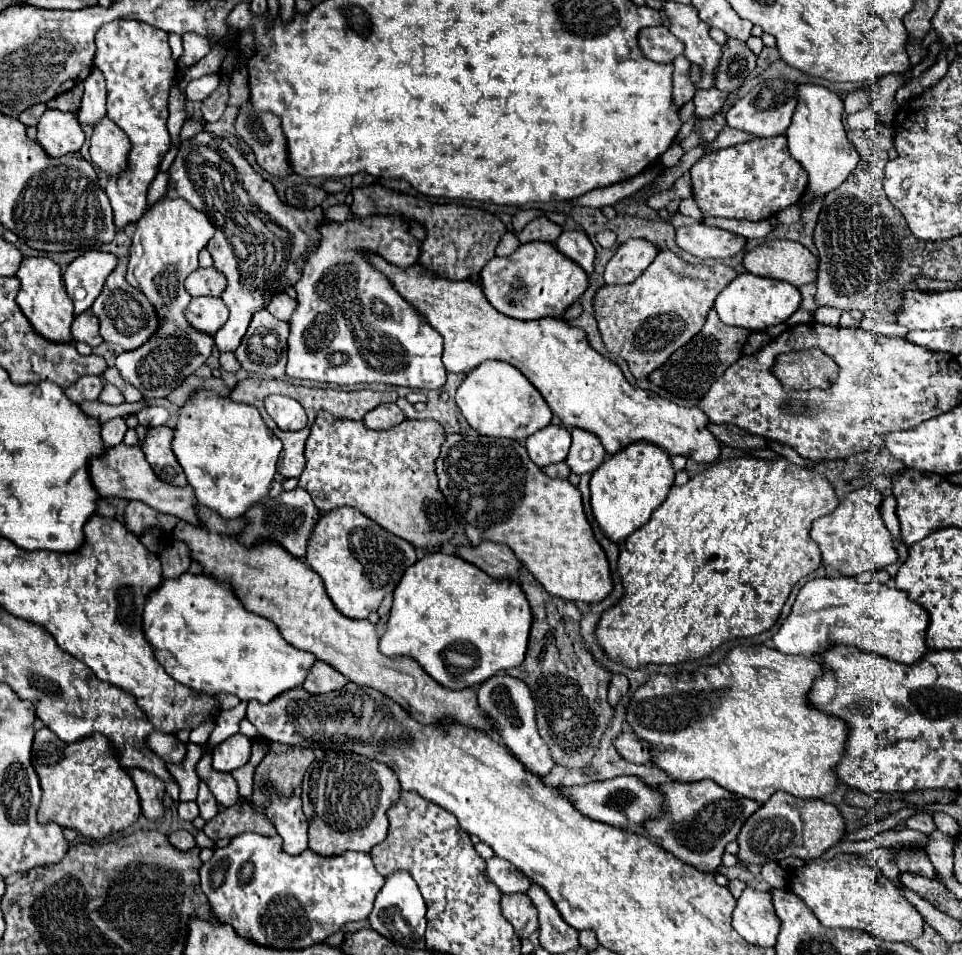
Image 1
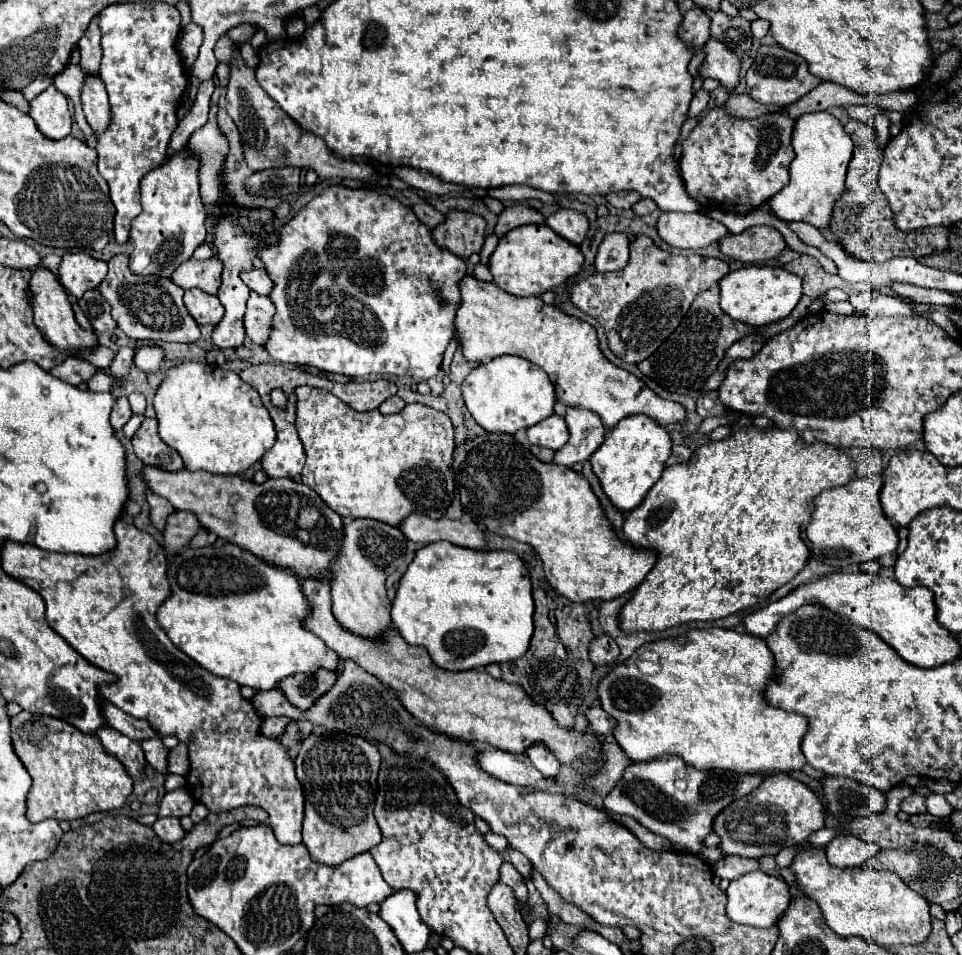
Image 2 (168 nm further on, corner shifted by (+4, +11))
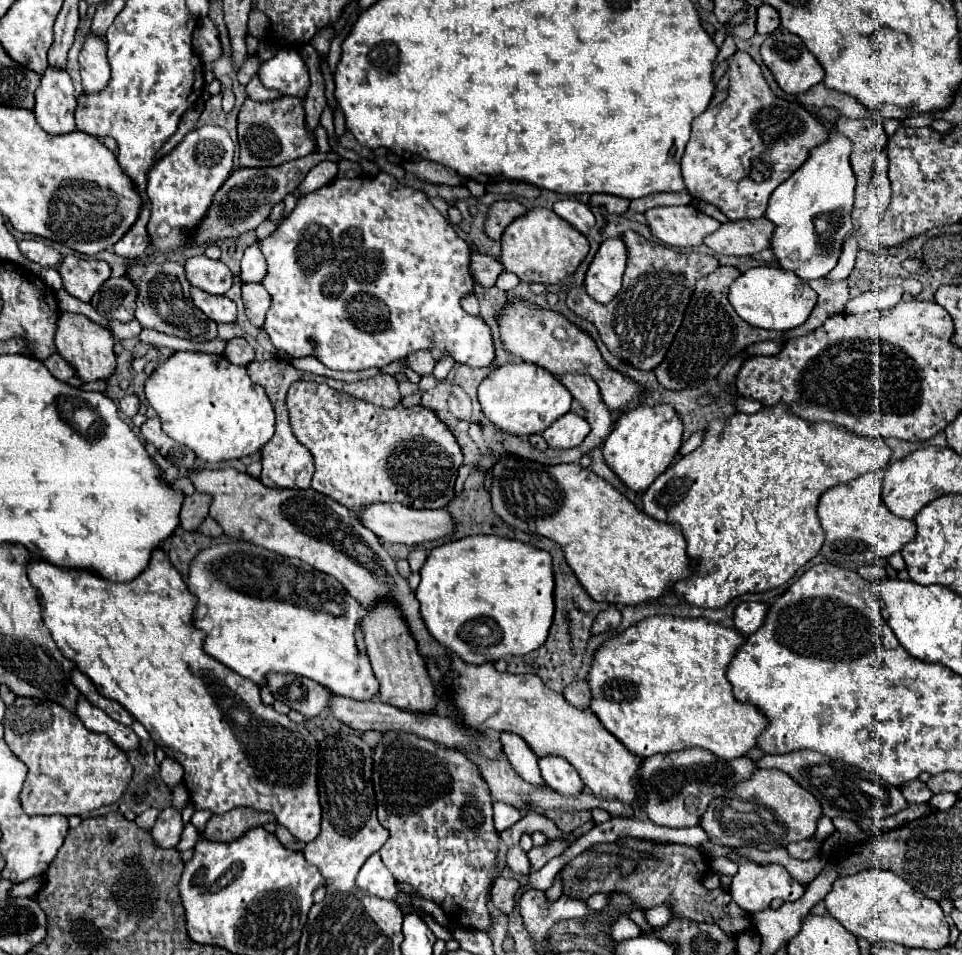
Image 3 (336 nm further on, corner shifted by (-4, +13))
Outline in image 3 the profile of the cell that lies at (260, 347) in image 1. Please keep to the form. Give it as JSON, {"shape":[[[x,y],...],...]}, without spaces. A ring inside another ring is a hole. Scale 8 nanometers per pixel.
{"shape":[[[244,284],[242,286],[242,300],[246,306],[248,320],[254,326],[264,328],[264,318],[266,318],[266,312],[270,310],[270,304],[272,304],[266,288],[262,284]]]}

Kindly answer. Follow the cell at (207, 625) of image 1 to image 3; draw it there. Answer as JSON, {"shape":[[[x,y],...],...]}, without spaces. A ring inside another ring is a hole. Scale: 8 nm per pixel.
{"shape":[[[228,542],[228,544],[216,544],[216,546],[210,546],[210,548],[204,548],[200,550],[192,560],[190,560],[190,574],[188,574],[188,590],[198,598],[198,604],[196,604],[196,616],[194,616],[194,628],[196,630],[202,630],[204,632],[204,650],[216,658],[218,662],[226,664],[228,668],[232,668],[234,672],[238,672],[240,676],[246,676],[250,680],[254,680],[256,684],[264,684],[266,682],[266,676],[270,672],[292,672],[292,674],[300,674],[300,676],[306,676],[306,678],[312,678],[320,684],[324,684],[328,690],[332,690],[334,694],[340,694],[340,696],[348,696],[348,698],[354,698],[354,700],[370,700],[376,690],[378,690],[378,680],[372,672],[372,666],[370,666],[370,660],[368,656],[360,654],[356,650],[356,644],[354,644],[354,628],[360,620],[360,604],[352,600],[352,596],[342,588],[342,584],[338,584],[332,576],[324,576],[320,574],[318,570],[312,570],[308,564],[300,562],[300,560],[288,560],[288,558],[282,558],[270,550],[264,550],[264,548],[258,548],[250,542]]]}

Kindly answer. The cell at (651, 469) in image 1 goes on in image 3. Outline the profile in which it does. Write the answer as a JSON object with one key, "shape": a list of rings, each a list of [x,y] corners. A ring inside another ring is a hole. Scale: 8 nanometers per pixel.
{"shape":[[[640,404],[628,408],[618,418],[614,430],[602,446],[602,454],[610,470],[634,492],[644,492],[674,460],[682,444],[682,422],[672,406]]]}

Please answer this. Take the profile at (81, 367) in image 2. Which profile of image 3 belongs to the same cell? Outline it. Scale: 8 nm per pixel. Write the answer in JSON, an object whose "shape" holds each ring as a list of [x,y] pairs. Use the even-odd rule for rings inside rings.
{"shape":[[[52,354],[50,358],[46,358],[44,366],[50,370],[50,374],[54,378],[58,378],[62,382],[68,382],[68,380],[72,380],[76,376],[76,370],[70,364],[66,364],[66,360],[60,354]]]}

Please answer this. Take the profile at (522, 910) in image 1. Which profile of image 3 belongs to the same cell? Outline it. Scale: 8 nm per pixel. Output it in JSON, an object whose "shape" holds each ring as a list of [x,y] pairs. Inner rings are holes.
{"shape":[[[498,876],[498,878],[494,880],[492,890],[490,890],[490,896],[492,896],[494,906],[496,906],[502,914],[510,916],[510,914],[514,912],[514,908],[516,908],[514,896],[516,896],[516,890],[518,890],[518,888],[520,888],[520,884],[518,884],[518,880],[514,880],[514,878]]]}

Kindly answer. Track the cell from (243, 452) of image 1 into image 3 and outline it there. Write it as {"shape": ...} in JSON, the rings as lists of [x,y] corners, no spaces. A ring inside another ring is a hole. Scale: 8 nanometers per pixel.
{"shape":[[[176,352],[166,362],[158,364],[154,374],[146,382],[146,398],[158,412],[164,432],[176,442],[188,446],[202,462],[226,462],[240,460],[254,452],[260,452],[264,444],[274,436],[276,416],[266,392],[254,384],[244,366],[236,366],[226,356],[198,354],[198,352]]]}

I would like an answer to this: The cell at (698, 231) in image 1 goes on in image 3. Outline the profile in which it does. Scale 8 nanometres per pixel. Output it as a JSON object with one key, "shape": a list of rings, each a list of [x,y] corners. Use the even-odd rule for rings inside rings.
{"shape":[[[658,206],[650,208],[646,218],[658,240],[678,248],[700,246],[708,234],[722,226],[716,218],[696,210],[694,206]]]}

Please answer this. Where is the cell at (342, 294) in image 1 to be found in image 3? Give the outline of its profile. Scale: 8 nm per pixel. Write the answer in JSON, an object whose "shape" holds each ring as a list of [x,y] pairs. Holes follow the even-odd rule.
{"shape":[[[380,172],[374,178],[366,178],[366,176],[342,178],[326,188],[322,186],[322,188],[306,194],[304,198],[298,200],[292,214],[268,238],[260,240],[258,246],[268,262],[268,274],[262,280],[262,284],[268,290],[268,294],[272,296],[272,308],[270,308],[270,314],[266,314],[266,332],[272,340],[274,348],[284,350],[292,358],[302,358],[302,356],[312,354],[324,366],[328,366],[332,370],[364,370],[364,368],[372,368],[372,366],[382,368],[386,364],[402,360],[420,350],[428,350],[436,362],[442,360],[442,356],[450,356],[454,362],[470,364],[470,366],[488,366],[494,360],[490,328],[484,324],[484,320],[480,316],[470,316],[460,306],[460,300],[474,292],[474,278],[470,274],[470,254],[472,254],[470,246],[454,232],[454,228],[428,202],[428,198],[422,192],[398,184],[396,178],[386,172]]]}

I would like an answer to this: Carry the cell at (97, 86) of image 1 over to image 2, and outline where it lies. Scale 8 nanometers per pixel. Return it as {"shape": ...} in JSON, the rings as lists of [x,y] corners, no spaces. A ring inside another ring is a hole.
{"shape":[[[98,16],[90,22],[86,34],[78,42],[82,60],[80,66],[86,74],[98,74],[100,68],[100,58],[102,58],[102,48],[100,48],[100,30],[98,30]]]}

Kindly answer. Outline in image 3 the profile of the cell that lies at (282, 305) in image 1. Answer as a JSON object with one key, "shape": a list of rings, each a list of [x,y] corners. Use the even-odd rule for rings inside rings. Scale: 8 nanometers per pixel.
{"shape":[[[252,244],[250,248],[246,248],[244,252],[244,258],[242,258],[242,282],[244,284],[260,284],[262,278],[266,276],[268,272],[268,266],[266,266],[266,260],[262,256],[262,252],[258,250],[258,244]]]}

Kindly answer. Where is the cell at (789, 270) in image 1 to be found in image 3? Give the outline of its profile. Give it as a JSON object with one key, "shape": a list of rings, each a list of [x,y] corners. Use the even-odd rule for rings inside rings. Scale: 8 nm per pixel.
{"shape":[[[768,218],[736,220],[722,224],[722,228],[706,236],[704,244],[712,248],[716,254],[752,256],[756,252],[770,248],[772,234],[774,234],[774,224],[770,224]]]}

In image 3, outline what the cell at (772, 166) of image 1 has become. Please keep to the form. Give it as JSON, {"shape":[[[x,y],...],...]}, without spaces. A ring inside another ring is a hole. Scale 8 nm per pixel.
{"shape":[[[738,50],[730,56],[728,74],[730,74],[728,98],[722,104],[708,108],[692,122],[692,136],[682,156],[682,176],[686,190],[694,200],[714,204],[730,220],[762,218],[768,204],[768,196],[776,190],[778,184],[790,178],[790,174],[802,162],[806,162],[814,146],[826,140],[826,130],[800,104],[774,96],[770,86],[762,78],[760,66],[750,58],[748,52]]]}

